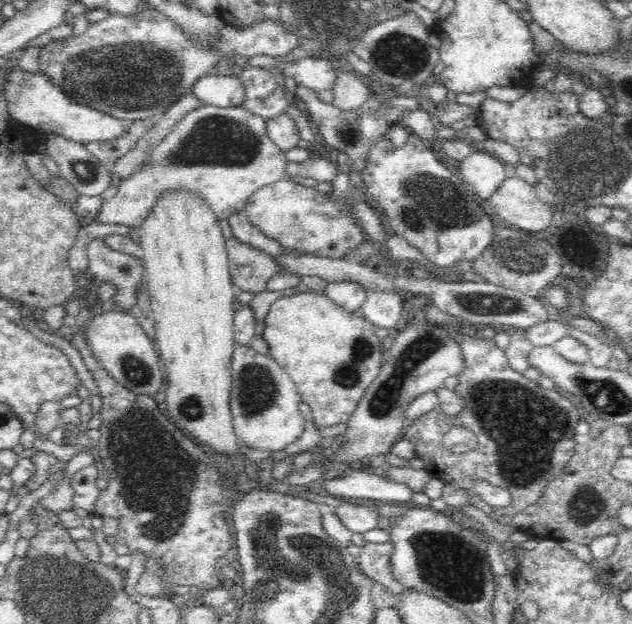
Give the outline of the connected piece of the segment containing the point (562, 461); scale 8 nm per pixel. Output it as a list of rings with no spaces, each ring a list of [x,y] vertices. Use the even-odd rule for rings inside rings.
[[[442,327],[463,352],[465,365],[456,377],[458,383],[454,391],[465,399],[464,410],[444,421],[436,413],[423,414],[406,423],[401,438],[411,441],[415,445],[415,457],[431,468],[432,476],[442,477],[447,484],[463,489],[473,479],[481,478],[491,485],[507,489],[511,494],[511,503],[507,507],[486,509],[493,520],[517,515],[537,502],[549,482],[563,474],[571,461],[577,449],[573,439],[579,421],[577,407],[555,390],[543,389],[517,373],[493,340],[478,339],[469,330]],[[455,425],[466,427],[475,434],[478,444],[474,451],[455,454],[445,449],[442,437]]]

